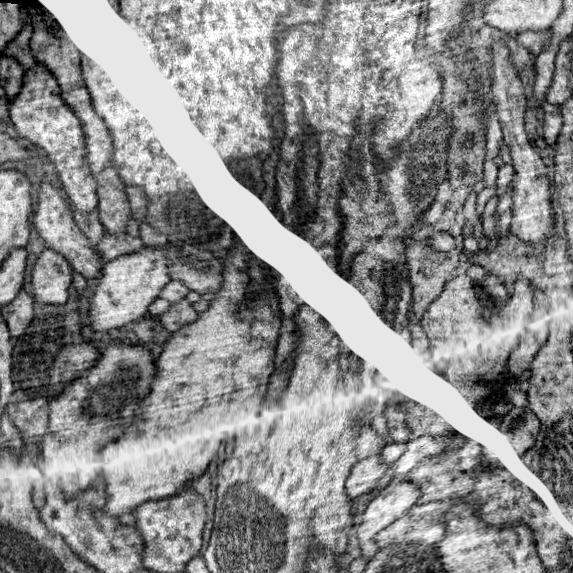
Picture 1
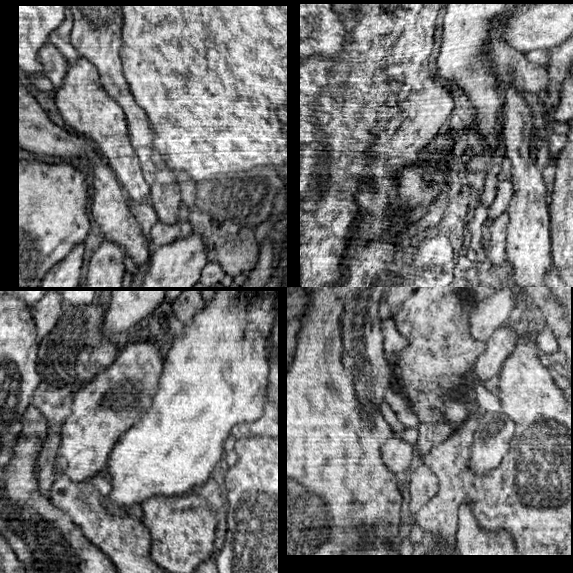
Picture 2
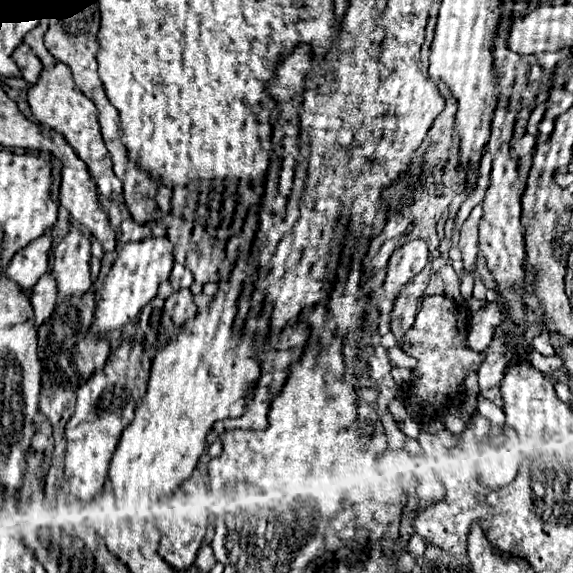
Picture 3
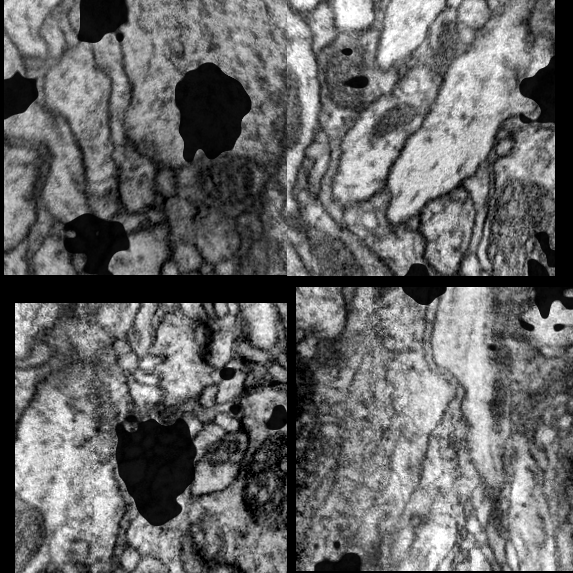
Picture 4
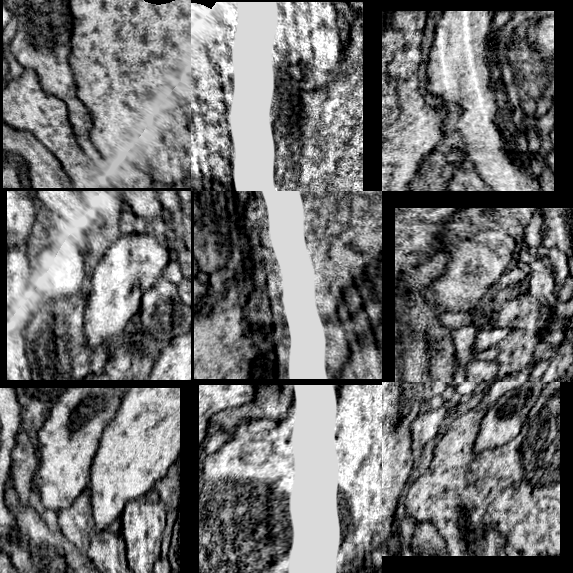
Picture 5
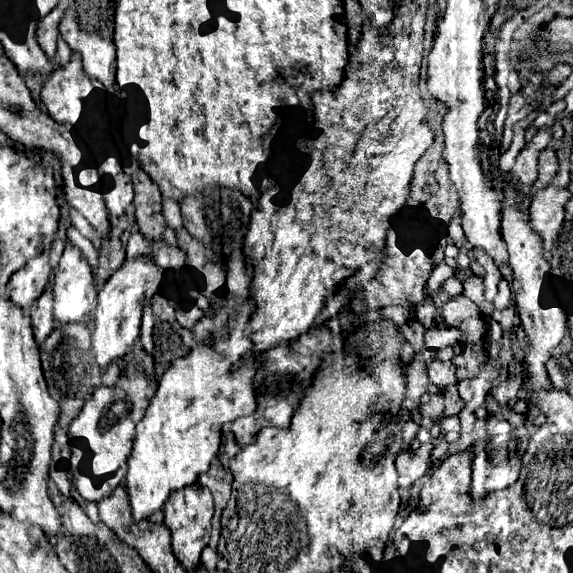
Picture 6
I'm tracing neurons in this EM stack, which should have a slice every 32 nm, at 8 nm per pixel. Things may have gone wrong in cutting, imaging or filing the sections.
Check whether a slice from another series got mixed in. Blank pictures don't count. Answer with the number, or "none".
none

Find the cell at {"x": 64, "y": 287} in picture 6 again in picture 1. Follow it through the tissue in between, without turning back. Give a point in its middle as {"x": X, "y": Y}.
{"x": 52, "y": 277}

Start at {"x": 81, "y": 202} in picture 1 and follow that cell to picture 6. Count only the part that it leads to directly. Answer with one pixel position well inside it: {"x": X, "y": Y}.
{"x": 71, "y": 96}

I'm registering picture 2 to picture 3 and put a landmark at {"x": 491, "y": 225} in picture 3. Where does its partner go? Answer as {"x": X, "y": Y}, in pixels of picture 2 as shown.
{"x": 519, "y": 234}

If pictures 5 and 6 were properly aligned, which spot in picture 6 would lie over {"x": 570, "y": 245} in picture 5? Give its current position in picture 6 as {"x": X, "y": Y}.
{"x": 496, "y": 242}

